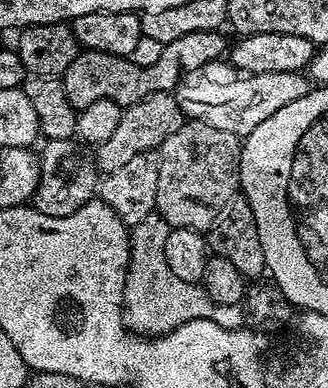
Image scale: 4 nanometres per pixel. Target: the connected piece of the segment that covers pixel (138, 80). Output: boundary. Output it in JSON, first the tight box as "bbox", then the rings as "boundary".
{"bbox":[60,30,230,111],"boundary":[[[200,30],[191,36],[181,36],[179,40],[164,43],[163,54],[155,64],[142,64],[133,58],[111,56],[107,52],[81,50],[69,62],[69,67],[60,75],[63,92],[74,110],[81,111],[89,104],[106,98],[124,108],[133,106],[139,100],[155,92],[173,92],[177,89],[183,72],[199,68],[208,62],[218,61],[230,49],[230,39],[224,38],[221,30]]]}

